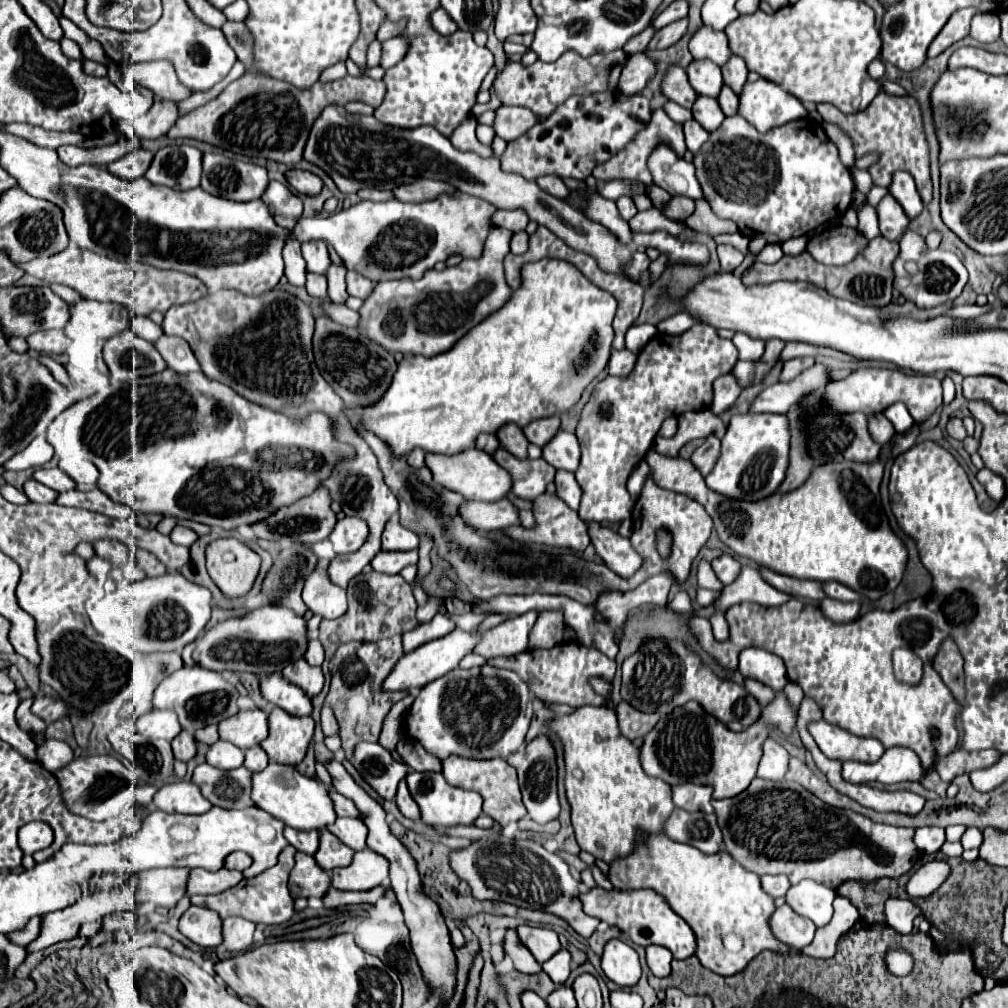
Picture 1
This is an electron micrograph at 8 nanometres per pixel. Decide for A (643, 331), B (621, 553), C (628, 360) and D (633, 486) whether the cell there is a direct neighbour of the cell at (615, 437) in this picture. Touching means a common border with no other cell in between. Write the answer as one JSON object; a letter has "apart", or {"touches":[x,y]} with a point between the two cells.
{"A":{"touches":[646,344]},"B":{"touches":[595,522]},"C":{"touches":[626,374]},"D":{"touches":[627,481]}}

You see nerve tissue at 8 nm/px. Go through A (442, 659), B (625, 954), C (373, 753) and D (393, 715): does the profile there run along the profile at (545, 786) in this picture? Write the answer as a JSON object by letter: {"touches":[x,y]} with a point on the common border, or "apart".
{"A":"apart","B":"apart","C":"apart","D":"apart"}

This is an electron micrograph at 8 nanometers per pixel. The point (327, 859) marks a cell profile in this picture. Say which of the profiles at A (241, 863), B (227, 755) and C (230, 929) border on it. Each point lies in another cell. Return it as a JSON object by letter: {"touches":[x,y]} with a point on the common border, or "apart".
{"A":"apart","B":"apart","C":"apart"}

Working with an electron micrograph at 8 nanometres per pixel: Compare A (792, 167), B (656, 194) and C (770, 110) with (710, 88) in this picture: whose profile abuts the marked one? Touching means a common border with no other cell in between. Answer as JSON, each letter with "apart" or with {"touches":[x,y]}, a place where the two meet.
{"A":"apart","B":"apart","C":"apart"}

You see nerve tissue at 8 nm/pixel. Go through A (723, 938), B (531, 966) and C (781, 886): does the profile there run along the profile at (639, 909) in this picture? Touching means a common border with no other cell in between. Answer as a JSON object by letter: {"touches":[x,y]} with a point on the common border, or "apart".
{"A":{"touches":[669,906]},"B":"apart","C":"apart"}

